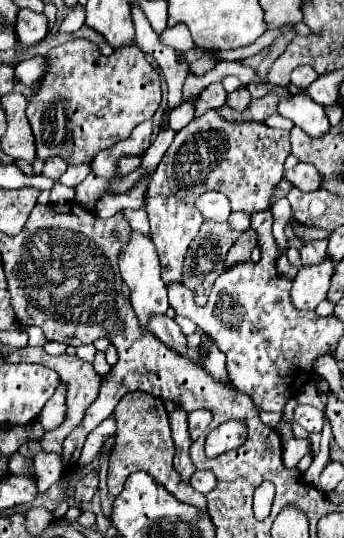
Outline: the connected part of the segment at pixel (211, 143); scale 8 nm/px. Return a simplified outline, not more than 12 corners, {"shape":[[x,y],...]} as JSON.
{"shape":[[226,121],[180,129],[146,197],[164,283],[182,281],[204,217],[270,209],[290,131]]}

